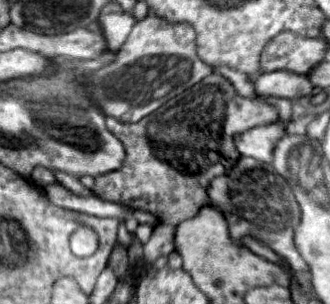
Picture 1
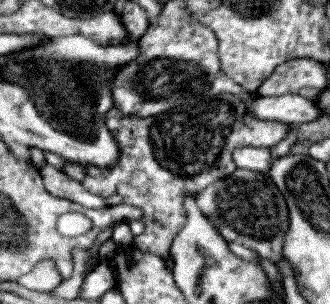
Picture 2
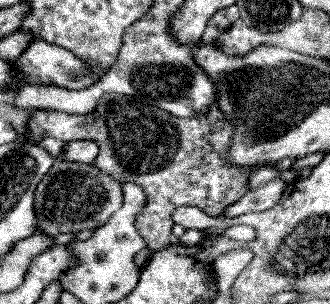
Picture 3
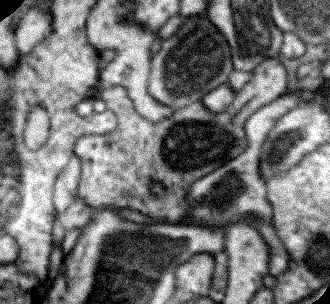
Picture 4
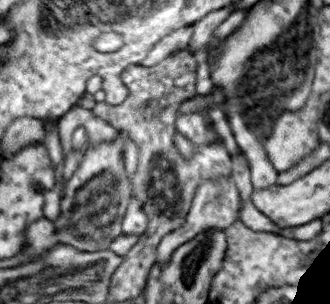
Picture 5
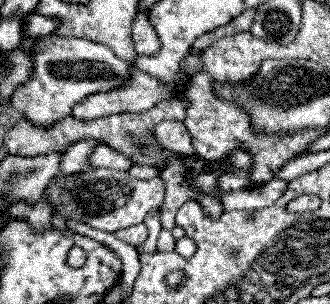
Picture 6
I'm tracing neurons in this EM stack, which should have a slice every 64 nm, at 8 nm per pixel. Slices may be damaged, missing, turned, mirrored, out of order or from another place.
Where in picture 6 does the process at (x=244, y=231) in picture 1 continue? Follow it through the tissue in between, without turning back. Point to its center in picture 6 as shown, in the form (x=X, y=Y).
(x=109, y=200)

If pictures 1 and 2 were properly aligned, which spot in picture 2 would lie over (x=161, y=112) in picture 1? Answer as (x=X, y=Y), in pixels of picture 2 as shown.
(x=166, y=115)

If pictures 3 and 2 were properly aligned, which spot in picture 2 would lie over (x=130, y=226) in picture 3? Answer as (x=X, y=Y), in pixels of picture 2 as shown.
(x=185, y=228)

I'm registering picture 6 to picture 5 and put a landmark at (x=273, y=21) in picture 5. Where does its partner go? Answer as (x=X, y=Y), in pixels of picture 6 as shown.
(x=329, y=114)

